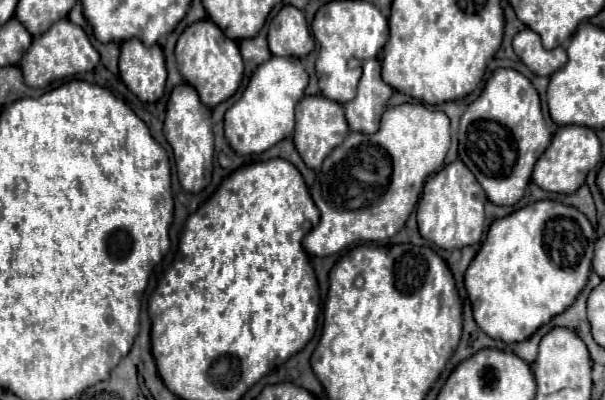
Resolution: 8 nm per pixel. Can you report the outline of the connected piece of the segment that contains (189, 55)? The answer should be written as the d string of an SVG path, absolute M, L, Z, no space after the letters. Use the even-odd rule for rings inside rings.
M211 19L195 21L181 33L175 45L175 57L183 79L197 89L201 101L207 107L215 107L221 101L229 99L241 85L243 59L239 47L233 39L227 39L227 35L223 35L223 31L219 31L219 27L211 23Z

